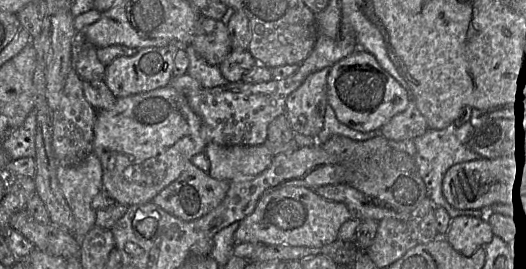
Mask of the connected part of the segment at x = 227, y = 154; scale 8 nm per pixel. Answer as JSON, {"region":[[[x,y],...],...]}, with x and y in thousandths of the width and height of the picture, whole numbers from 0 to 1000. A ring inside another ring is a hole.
{"region":[[[394,532],[388,565],[399,599],[395,647],[432,673],[487,658],[511,621],[519,587],[502,535],[422,543]]]}

